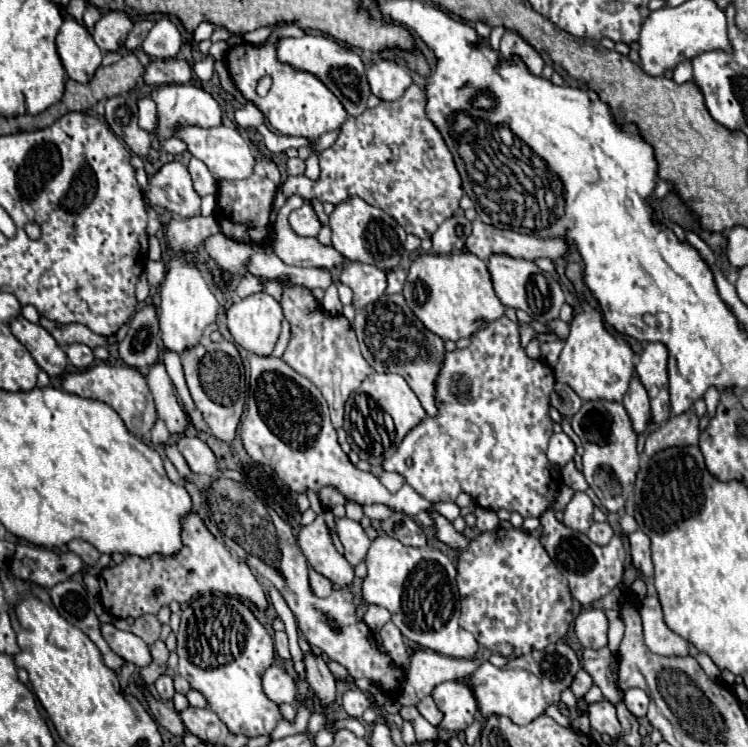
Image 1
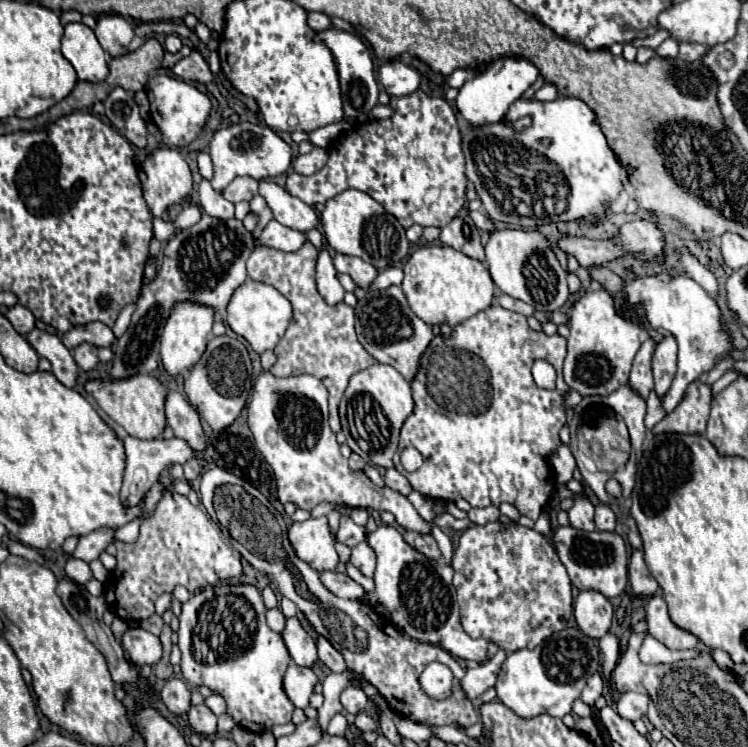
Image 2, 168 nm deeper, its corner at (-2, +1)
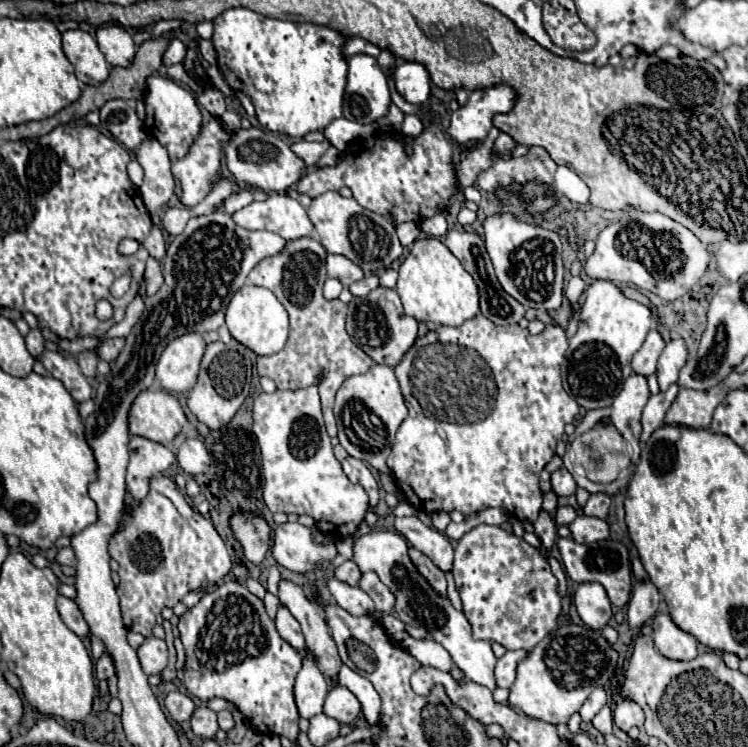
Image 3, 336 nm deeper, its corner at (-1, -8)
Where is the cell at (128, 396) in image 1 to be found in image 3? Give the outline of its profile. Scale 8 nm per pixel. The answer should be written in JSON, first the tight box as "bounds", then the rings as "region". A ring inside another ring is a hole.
{"bounds":[129,391,185,447],"region":[[[141,391],[129,409],[129,433],[167,447],[185,423],[179,401],[167,391]]]}

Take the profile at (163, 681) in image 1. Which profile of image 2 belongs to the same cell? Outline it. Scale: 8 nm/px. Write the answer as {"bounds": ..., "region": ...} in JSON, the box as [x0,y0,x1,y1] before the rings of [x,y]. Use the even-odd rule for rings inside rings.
{"bounds":[162,678,190,714],"region":[[[182,678],[166,680],[162,688],[162,700],[174,714],[186,714],[190,710],[190,688]]]}

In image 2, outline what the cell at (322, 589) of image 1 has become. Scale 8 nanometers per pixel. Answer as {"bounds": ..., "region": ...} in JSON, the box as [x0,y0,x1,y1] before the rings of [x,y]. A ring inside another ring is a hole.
{"bounds":[320,572,364,600],"region":[[[320,572],[320,580],[322,584],[336,596],[340,598],[348,598],[348,600],[362,600],[364,598],[364,588],[354,582],[348,574],[342,572]]]}

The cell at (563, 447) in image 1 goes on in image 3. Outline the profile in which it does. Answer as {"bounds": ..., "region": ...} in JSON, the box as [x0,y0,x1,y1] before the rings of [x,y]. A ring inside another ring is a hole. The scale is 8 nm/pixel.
{"bounds":[551,467,577,495],"region":[[[565,467],[551,473],[551,485],[553,485],[555,495],[573,495],[577,489],[575,479],[571,477],[571,473]]]}

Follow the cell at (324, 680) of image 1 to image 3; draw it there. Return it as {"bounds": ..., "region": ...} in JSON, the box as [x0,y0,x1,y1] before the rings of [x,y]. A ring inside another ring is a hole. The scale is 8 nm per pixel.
{"bounds":[277,607,305,651],"region":[[[279,607],[277,611],[277,631],[279,635],[295,649],[295,651],[303,651],[305,649],[305,639],[303,639],[303,633],[301,633],[301,627],[297,623],[297,619],[285,609],[285,607]]]}

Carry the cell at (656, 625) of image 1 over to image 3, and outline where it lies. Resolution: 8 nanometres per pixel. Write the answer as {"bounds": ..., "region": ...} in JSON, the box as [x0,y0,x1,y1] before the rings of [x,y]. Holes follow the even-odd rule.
{"bounds":[653,613,697,661],"region":[[[667,613],[653,617],[653,641],[657,651],[667,659],[691,661],[697,657],[697,641],[693,635],[681,631]]]}

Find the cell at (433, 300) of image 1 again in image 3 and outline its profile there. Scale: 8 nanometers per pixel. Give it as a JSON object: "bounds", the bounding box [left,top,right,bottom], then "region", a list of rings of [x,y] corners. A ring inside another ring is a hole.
{"bounds":[397,239,479,327],"region":[[[417,239],[399,267],[397,289],[403,309],[417,321],[459,327],[479,313],[479,289],[461,261],[439,239]]]}

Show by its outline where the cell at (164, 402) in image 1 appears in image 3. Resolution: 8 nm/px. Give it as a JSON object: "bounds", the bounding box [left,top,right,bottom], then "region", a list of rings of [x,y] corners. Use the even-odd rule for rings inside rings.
{"bounds":[177,439,211,475],"region":[[[187,439],[177,451],[177,463],[189,475],[205,473],[209,469],[209,461],[211,461],[211,455],[203,445],[203,441],[199,439]]]}

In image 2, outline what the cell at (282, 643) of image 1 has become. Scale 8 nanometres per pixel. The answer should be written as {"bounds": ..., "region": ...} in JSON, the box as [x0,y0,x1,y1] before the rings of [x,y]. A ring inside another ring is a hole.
{"bounds":[266,608,286,630],"region":[[[270,608],[266,612],[266,620],[268,620],[268,626],[272,630],[284,630],[284,624],[286,624],[286,618],[284,614],[280,612],[280,608]]]}

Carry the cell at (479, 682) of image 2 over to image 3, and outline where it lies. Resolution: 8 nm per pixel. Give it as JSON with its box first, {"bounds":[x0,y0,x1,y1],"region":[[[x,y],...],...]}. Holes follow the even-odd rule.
{"bounds":[495,651,527,687],"region":[[[507,651],[495,665],[495,681],[497,687],[511,687],[511,683],[515,681],[515,669],[517,663],[527,657],[527,651]]]}

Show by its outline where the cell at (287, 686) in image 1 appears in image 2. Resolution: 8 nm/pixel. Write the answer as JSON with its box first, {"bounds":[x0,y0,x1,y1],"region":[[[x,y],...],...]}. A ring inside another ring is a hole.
{"bounds":[284,662,320,708],"region":[[[290,662],[288,670],[284,674],[284,690],[296,708],[310,706],[310,696],[314,692],[314,686],[318,684],[318,680],[320,678],[312,668],[296,666],[294,662]]]}

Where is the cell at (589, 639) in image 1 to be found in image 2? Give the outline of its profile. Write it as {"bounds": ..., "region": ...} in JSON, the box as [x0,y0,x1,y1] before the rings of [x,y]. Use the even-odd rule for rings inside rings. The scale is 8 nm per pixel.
{"bounds":[574,590,614,640],"region":[[[582,590],[574,602],[574,616],[586,636],[600,640],[610,630],[614,608],[598,590]]]}

